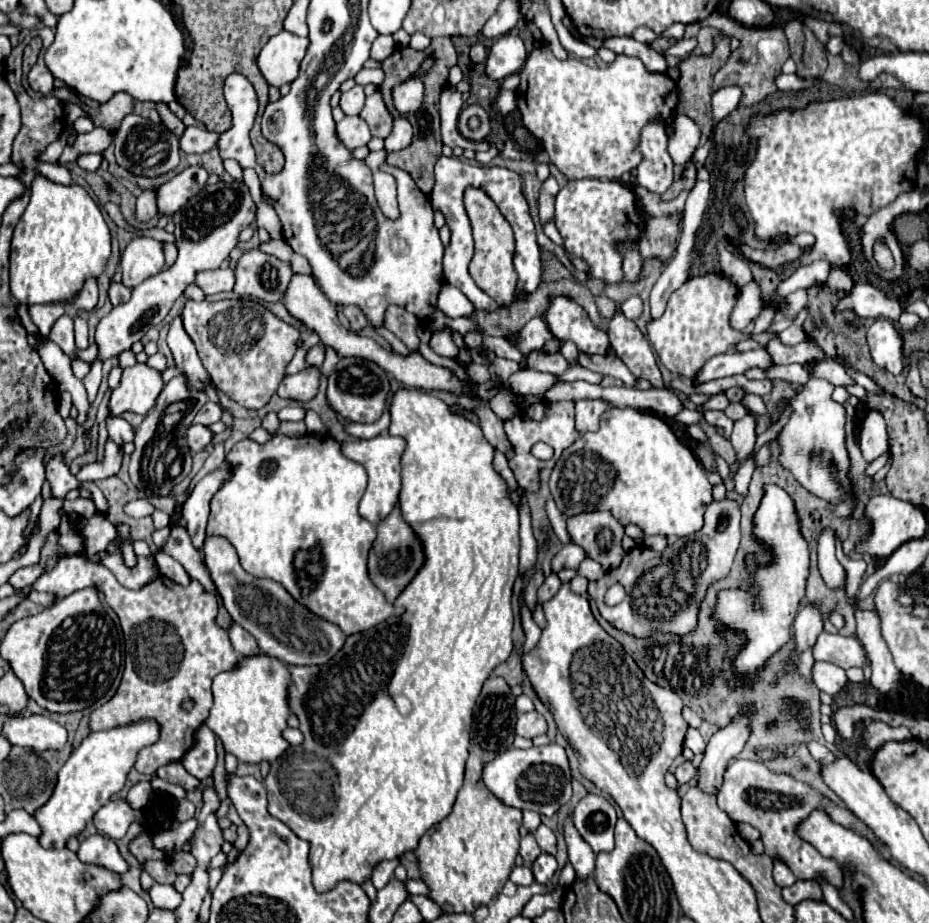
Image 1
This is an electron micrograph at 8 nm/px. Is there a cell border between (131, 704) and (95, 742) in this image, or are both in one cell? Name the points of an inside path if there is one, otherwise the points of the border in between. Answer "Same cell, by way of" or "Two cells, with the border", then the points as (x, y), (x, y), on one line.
Two cells, with the border (91, 732), (129, 725), (134, 723), (134, 721), (140, 721), (140, 719), (145, 718), (156, 719), (160, 724), (160, 732)

